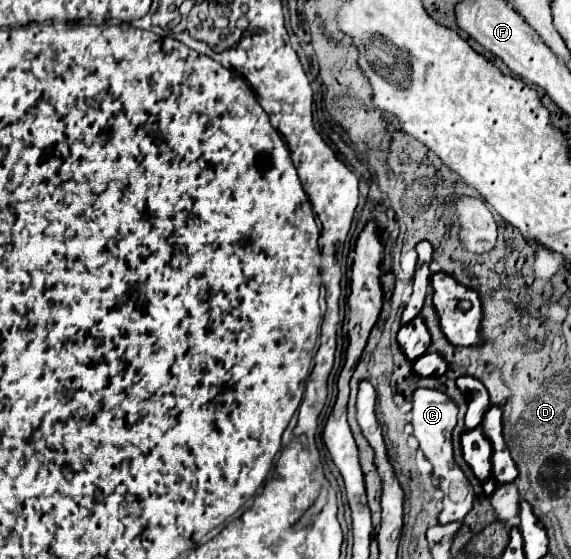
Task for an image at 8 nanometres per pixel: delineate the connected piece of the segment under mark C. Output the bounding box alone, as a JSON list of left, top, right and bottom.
[410,389,474,523]

